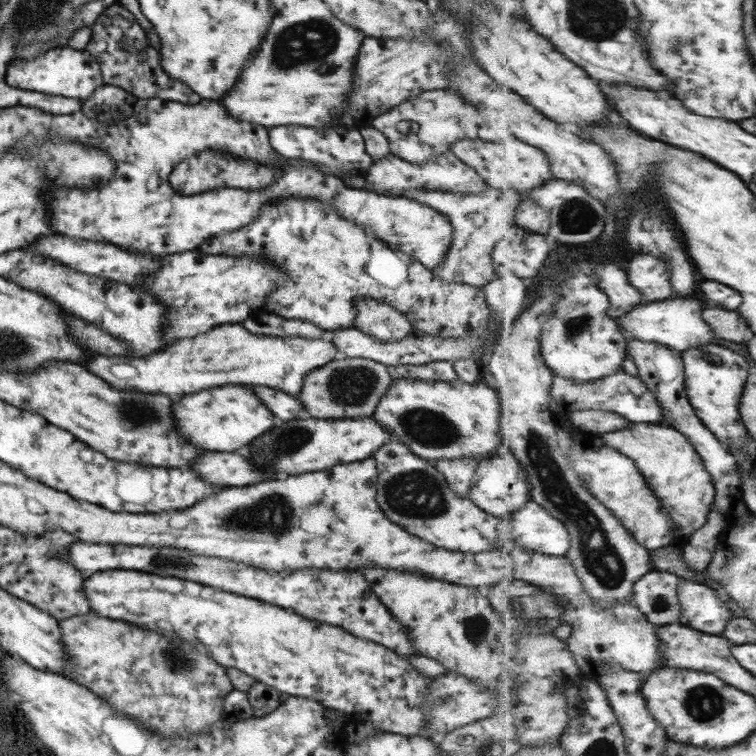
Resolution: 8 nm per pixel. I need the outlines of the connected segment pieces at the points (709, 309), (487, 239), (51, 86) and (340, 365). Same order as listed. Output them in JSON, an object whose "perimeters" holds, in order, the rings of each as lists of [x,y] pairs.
{"perimeters":[[[[708,305],[702,313],[705,323],[713,329],[718,338],[736,343],[747,343],[752,335],[749,324],[744,316],[738,314],[738,311]]],[[[485,188],[477,194],[449,194],[449,192],[421,192],[407,190],[394,197],[413,198],[420,204],[445,216],[452,227],[451,245],[445,258],[430,271],[435,278],[445,282],[457,282],[469,286],[482,287],[496,275],[491,261],[493,246],[503,237],[510,239],[517,233],[515,216],[523,202],[522,193],[514,189]]],[[[66,46],[45,51],[39,58],[13,61],[7,68],[5,82],[11,88],[79,100],[87,98],[98,86],[104,84],[97,61],[84,49],[70,49]]],[[[337,357],[319,368],[306,372],[295,397],[311,418],[371,417],[379,397],[385,394],[392,380],[386,366],[378,362],[366,358]]]]}

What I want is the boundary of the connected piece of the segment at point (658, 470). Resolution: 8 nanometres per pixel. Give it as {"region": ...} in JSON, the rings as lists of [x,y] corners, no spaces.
{"region":[[[632,422],[623,430],[603,434],[603,440],[607,446],[631,456],[641,474],[647,478],[648,485],[656,491],[664,506],[668,507],[668,513],[681,532],[674,535],[675,543],[665,547],[675,546],[679,549],[683,539],[707,524],[712,504],[716,500],[716,485],[712,474],[705,467],[704,459],[681,431],[665,424]]]}

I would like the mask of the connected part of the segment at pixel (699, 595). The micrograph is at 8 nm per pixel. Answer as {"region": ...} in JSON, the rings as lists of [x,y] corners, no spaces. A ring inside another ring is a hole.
{"region":[[[684,579],[679,591],[683,606],[681,624],[707,634],[721,635],[727,626],[727,620],[731,618],[731,611],[729,604],[717,596],[715,589]]]}

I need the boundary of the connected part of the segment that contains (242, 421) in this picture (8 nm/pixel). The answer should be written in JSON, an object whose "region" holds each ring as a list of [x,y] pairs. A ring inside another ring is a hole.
{"region":[[[243,385],[243,388],[219,386],[213,390],[201,390],[199,394],[185,394],[185,398],[173,402],[173,424],[181,438],[197,448],[233,452],[233,448],[267,432],[273,426],[273,420],[277,420],[251,392],[249,385]]]}

